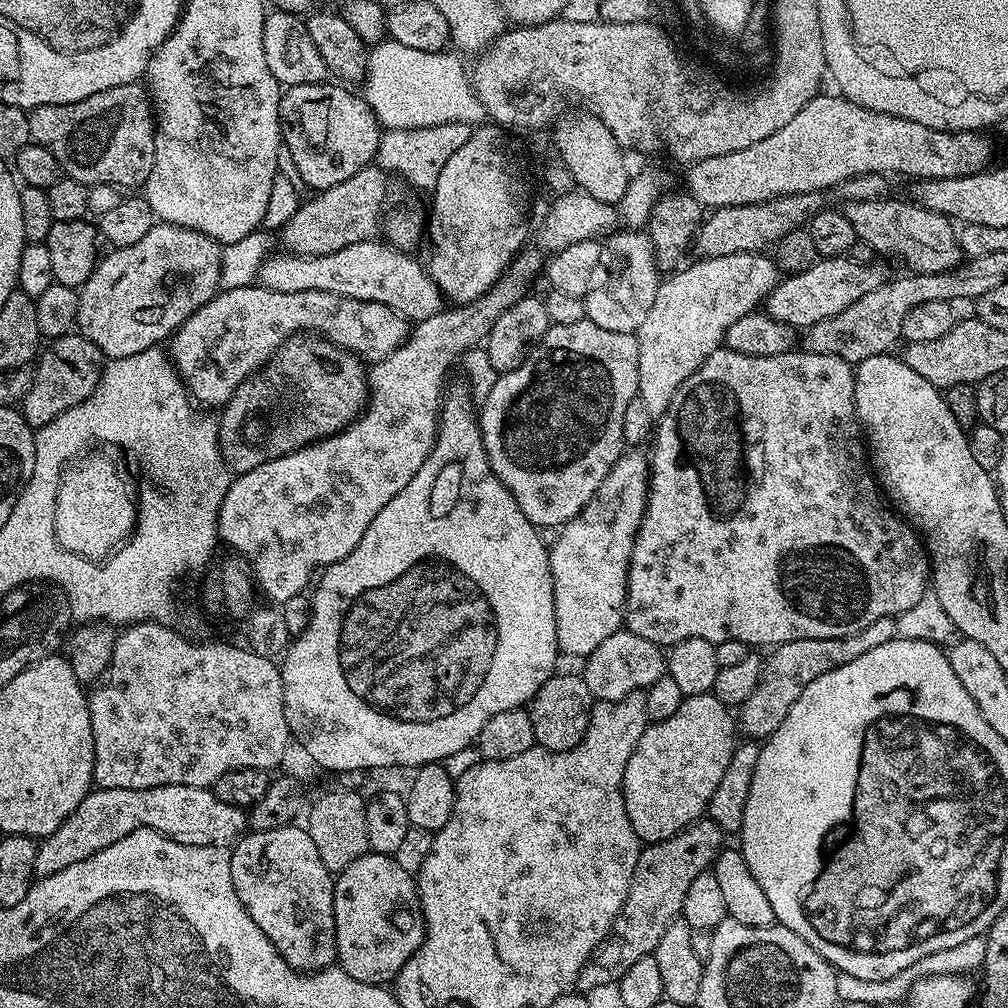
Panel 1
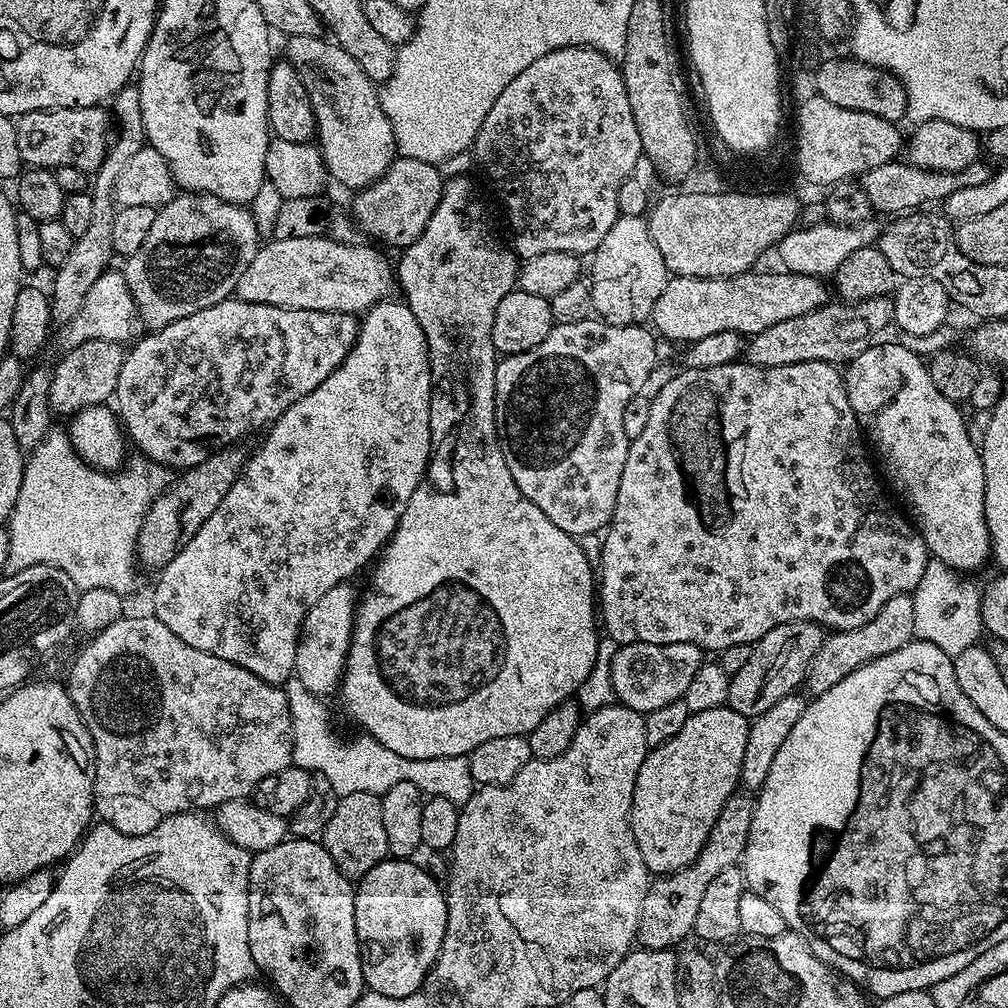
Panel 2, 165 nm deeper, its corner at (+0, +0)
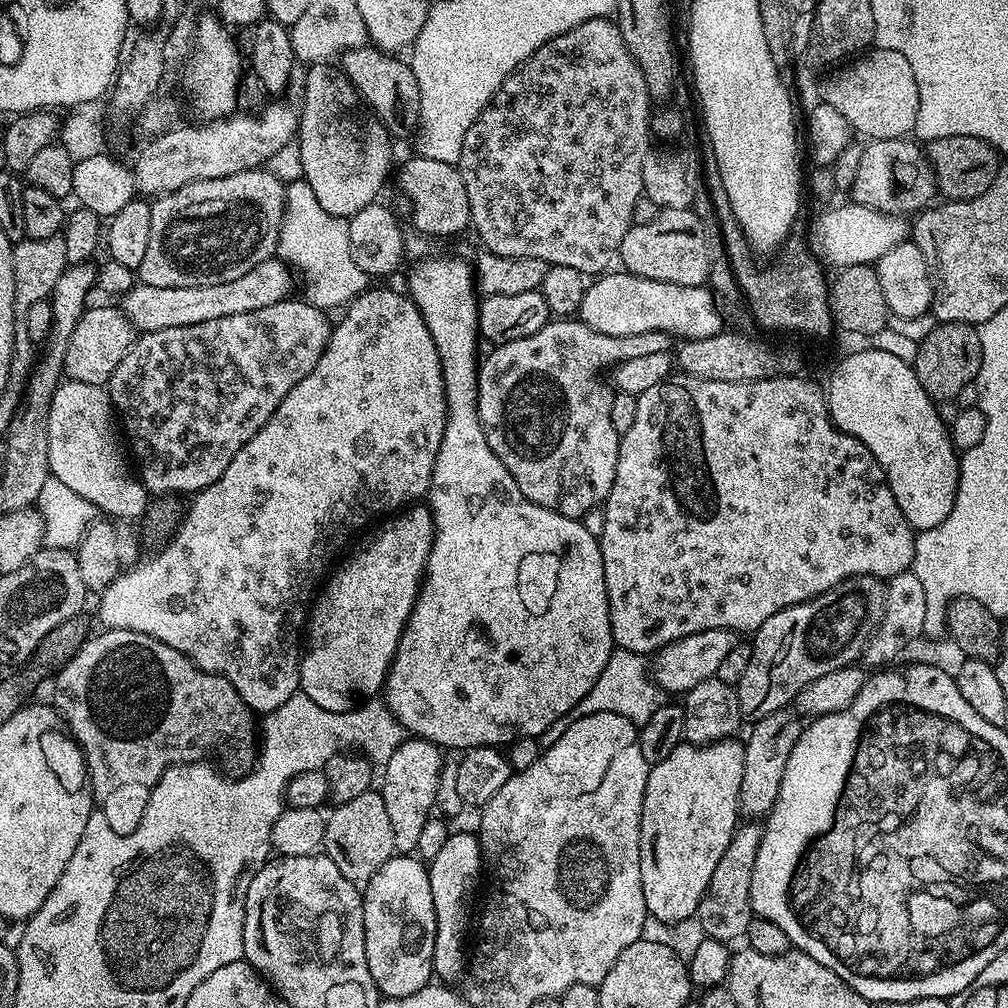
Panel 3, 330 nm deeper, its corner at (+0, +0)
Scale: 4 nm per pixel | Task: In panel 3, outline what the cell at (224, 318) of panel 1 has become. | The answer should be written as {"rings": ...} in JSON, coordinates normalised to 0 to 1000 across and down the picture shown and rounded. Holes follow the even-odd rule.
{"rings":[[[287,296],[272,304],[260,304],[260,308],[248,308],[244,312],[228,312],[228,315],[211,315],[208,319],[196,319],[192,323],[173,323],[165,327],[153,327],[136,332],[131,338],[131,346],[124,351],[121,359],[117,359],[113,371],[107,376],[105,388],[118,420],[121,425],[123,420],[123,425],[127,428],[131,448],[139,459],[137,475],[145,487],[155,494],[171,494],[179,490],[175,488],[193,490],[204,482],[216,478],[224,462],[228,462],[232,450],[236,450],[236,446],[240,446],[240,442],[244,442],[244,438],[248,438],[248,435],[252,435],[252,431],[256,431],[256,427],[264,423],[272,407],[276,407],[280,395],[284,395],[284,391],[288,391],[288,387],[292,387],[292,383],[296,383],[296,379],[300,379],[300,375],[304,375],[304,371],[312,367],[315,355],[319,355],[327,332],[327,317],[325,321],[321,313],[324,313],[322,307],[313,306],[301,296]]]}

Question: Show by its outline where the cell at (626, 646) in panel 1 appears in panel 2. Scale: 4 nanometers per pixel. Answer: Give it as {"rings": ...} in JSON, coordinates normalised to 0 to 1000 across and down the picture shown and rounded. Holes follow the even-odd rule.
{"rings":[[[616,639],[605,661],[607,689],[620,702],[636,708],[648,706],[679,691],[695,658],[696,645],[688,639]]]}

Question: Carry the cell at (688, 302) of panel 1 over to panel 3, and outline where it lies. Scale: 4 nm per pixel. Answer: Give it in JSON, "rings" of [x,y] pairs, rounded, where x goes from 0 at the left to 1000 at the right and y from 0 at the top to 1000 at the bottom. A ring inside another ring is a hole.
{"rings":[[[848,200],[840,201],[815,211],[802,230],[805,247],[820,265],[832,268],[845,263],[866,263],[880,249],[902,237],[903,222],[898,215],[881,214]]]}

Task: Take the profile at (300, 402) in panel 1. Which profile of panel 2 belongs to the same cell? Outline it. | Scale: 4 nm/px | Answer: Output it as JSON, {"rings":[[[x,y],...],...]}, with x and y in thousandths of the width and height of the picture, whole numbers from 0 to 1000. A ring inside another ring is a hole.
{"rings":[[[227,442],[210,448],[208,454],[199,460],[182,465],[145,508],[136,534],[135,551],[138,559],[152,565],[164,563],[182,546],[185,538],[192,534],[200,518],[204,518],[204,514],[216,506],[216,498],[224,494],[224,486],[232,482],[243,459],[244,448],[238,442]]]}

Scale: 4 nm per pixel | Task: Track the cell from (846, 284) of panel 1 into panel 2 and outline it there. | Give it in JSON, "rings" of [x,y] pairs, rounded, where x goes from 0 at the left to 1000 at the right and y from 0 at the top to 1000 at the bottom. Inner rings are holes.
{"rings":[[[743,268],[716,276],[667,274],[648,305],[645,317],[651,320],[650,328],[663,337],[678,339],[700,335],[700,331],[712,331],[712,327],[749,331],[760,327],[760,323],[768,323],[768,319],[780,319],[780,315],[804,312],[804,308],[812,308],[822,301],[822,283],[820,286],[813,274],[798,274],[781,268],[750,269]]]}

